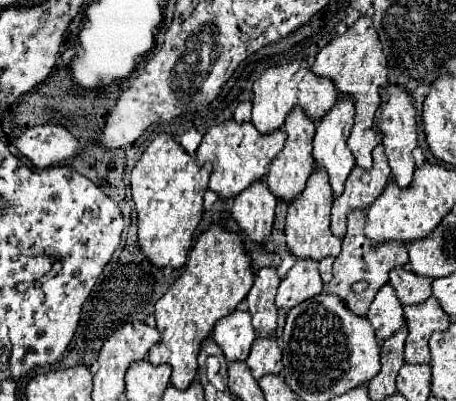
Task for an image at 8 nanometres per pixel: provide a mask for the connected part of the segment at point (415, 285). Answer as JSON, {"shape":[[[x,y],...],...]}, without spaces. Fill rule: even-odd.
{"shape":[[[402,267],[390,273],[390,285],[394,287],[396,297],[402,305],[418,305],[430,297],[432,281],[426,281],[426,277],[414,277],[414,273]]]}

